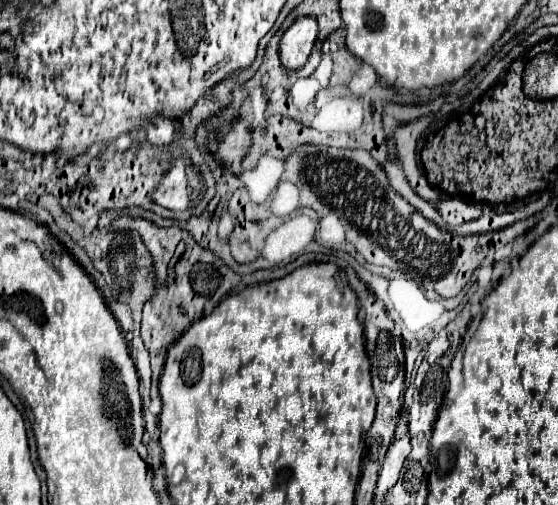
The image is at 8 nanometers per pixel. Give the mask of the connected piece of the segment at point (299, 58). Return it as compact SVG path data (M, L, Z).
M311 16L295 20L291 28L283 34L279 44L279 58L285 70L293 72L305 66L315 46L315 40L317 40L317 20L313 20Z

